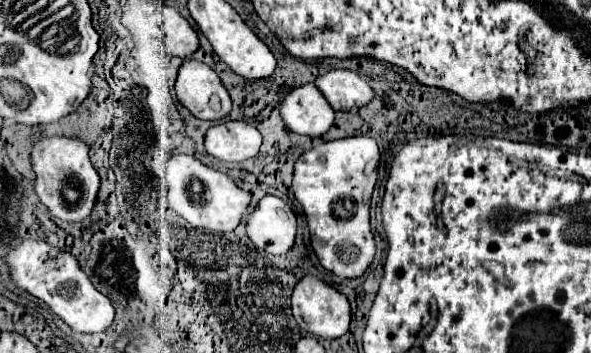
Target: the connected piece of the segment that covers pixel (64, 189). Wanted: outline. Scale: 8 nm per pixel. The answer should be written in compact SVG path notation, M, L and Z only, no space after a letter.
M53 136L33 144L31 166L35 172L35 192L55 218L81 222L91 214L99 190L99 174L91 166L89 146L79 138Z

